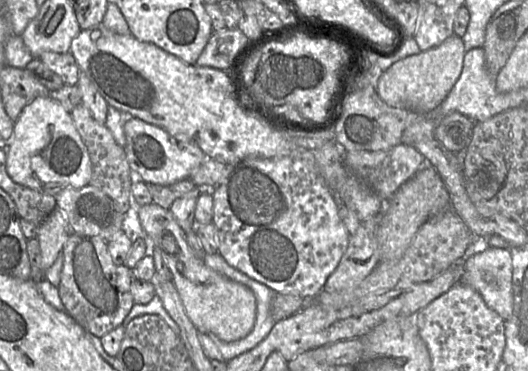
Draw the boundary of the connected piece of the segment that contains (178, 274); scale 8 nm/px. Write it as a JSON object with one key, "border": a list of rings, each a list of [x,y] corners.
{"border":[[[155,203],[139,206],[138,217],[146,232],[162,255],[172,273],[172,281],[178,291],[185,312],[201,333],[215,334],[225,342],[246,337],[253,329],[257,303],[253,291],[209,268],[204,260],[197,258],[185,240],[185,232],[171,211]]]}

